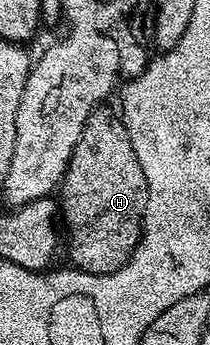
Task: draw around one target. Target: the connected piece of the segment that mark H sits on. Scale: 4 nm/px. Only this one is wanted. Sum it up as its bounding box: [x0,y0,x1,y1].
[60,106,148,274]

